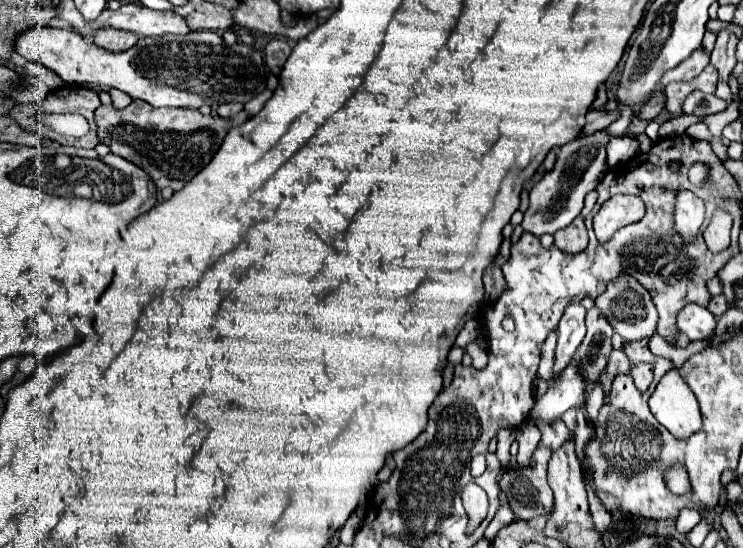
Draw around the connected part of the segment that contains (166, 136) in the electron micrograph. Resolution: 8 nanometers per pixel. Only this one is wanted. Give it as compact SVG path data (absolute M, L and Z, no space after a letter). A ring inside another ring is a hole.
M131 100L123 110L99 106L95 110L95 122L99 140L107 144L113 154L143 168L159 190L165 186L181 190L211 162L223 138L233 128L231 120L219 116L203 116L199 110L185 108L153 108L145 100Z

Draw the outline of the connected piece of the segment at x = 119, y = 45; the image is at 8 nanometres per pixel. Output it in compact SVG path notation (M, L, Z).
M103 28L103 32L95 32L93 42L109 52L125 52L137 44L137 36L131 36L131 32L115 32L113 28Z

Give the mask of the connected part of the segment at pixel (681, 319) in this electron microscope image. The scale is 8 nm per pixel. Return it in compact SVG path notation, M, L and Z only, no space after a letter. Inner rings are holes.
M687 304L679 314L677 314L677 328L685 332L691 340L701 340L709 338L715 328L715 316L699 306L699 304Z

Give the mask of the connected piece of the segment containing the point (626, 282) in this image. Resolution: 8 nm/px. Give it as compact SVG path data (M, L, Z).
M621 276L619 280L609 282L607 290L595 300L595 304L603 312L603 316L607 316L607 320L611 322L615 332L621 334L623 340L631 342L631 340L641 340L641 338L649 338L655 334L655 326L657 326L655 304L651 302L649 292L631 276Z

